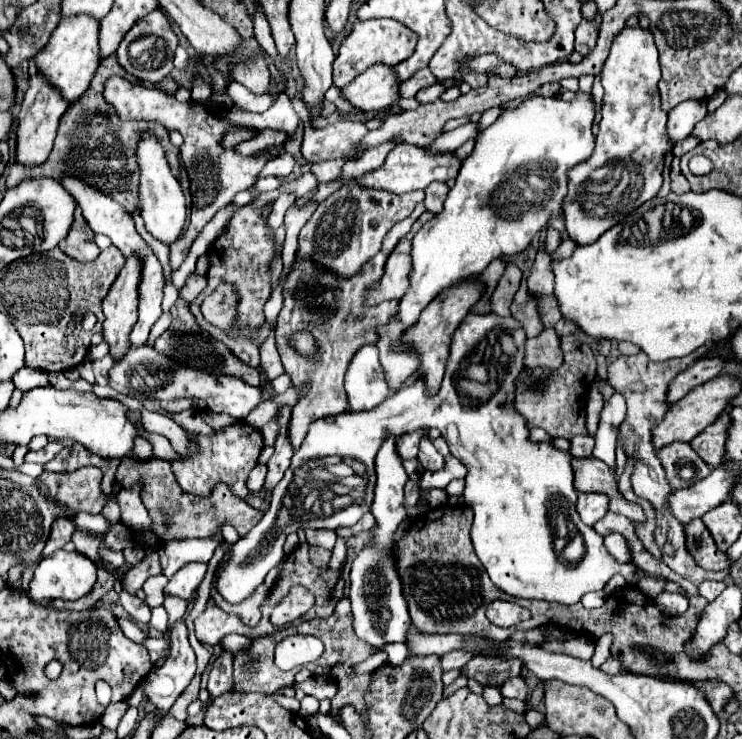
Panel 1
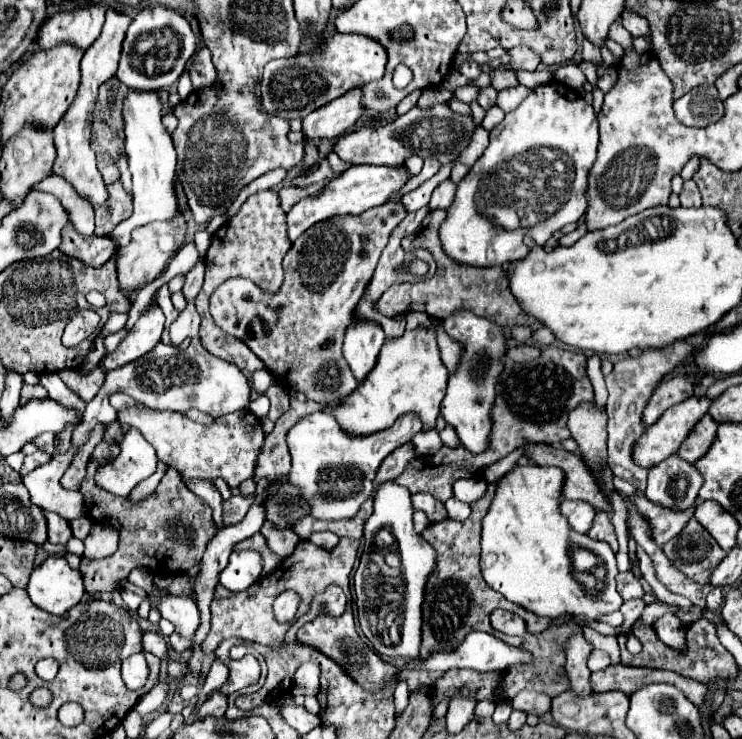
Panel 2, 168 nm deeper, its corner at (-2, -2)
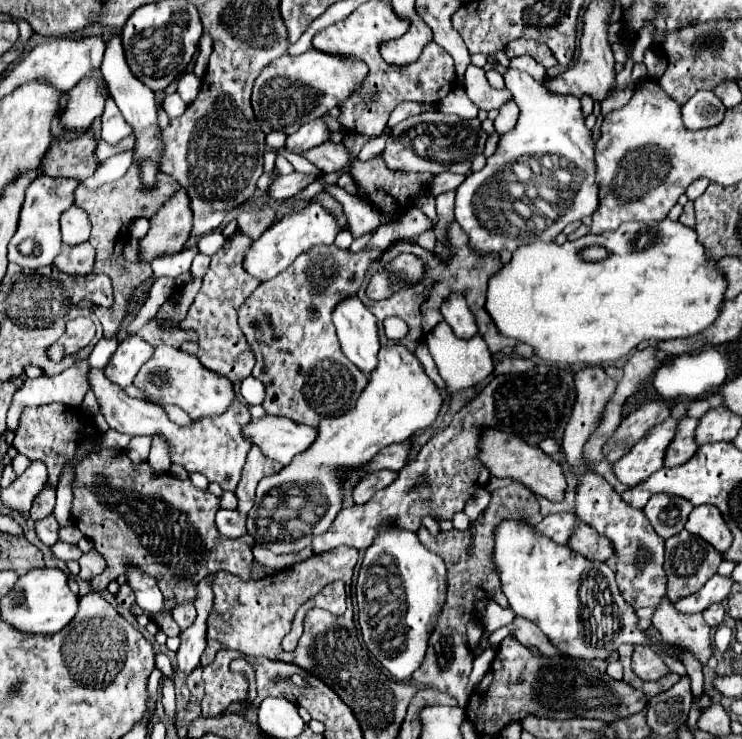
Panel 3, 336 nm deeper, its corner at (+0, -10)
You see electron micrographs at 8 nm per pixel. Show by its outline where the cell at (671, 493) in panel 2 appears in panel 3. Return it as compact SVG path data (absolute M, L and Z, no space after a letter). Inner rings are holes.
M651 495L643 507L643 513L651 521L653 529L663 539L677 535L685 527L691 511L693 503L687 503L687 499L681 499L679 495Z

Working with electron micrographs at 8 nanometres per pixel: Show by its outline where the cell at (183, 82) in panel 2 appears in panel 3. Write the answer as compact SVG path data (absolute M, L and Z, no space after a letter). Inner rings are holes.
M171 93L171 95L167 95L163 99L163 109L169 115L169 119L173 119L173 117L179 117L187 109L187 105L185 105L185 101L177 93Z

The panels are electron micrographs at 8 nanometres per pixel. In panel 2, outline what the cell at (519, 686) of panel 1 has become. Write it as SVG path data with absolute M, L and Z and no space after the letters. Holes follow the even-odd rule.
M521 691L513 701L511 701L513 709L519 709L527 715L537 715L543 717L545 713L551 711L551 697L543 695L543 693L535 693L535 691Z

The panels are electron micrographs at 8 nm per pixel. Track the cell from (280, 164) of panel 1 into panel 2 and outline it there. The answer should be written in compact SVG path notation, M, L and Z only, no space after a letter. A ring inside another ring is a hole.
M275 169L275 171L265 173L265 175L261 175L259 179L255 179L255 181L252 181L245 186L227 210L226 214L228 220L239 211L241 205L248 199L248 197L266 189L273 189L275 185L279 185L279 183L283 181L285 173L287 173L287 171L283 171L283 169Z

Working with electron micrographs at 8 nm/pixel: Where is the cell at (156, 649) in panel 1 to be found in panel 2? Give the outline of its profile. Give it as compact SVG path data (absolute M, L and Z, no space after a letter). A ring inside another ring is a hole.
M257 495L253 507L249 509L249 513L245 515L245 519L243 519L239 525L223 527L223 529L215 535L215 539L211 539L211 543L207 545L207 551L205 551L205 555L203 555L203 559L201 559L201 563L199 563L199 571L197 571L197 575L195 575L195 577L197 577L197 579L195 579L195 593L197 593L197 607L199 607L199 613L201 613L201 623L199 623L199 627L197 627L197 631L195 631L195 635L193 635L191 639L181 637L179 633L173 633L173 635L169 637L169 643L171 643L171 647L173 647L173 651L175 651L177 655L181 655L183 651L193 649L195 645L201 645L201 643L205 641L205 637L207 637L207 633L209 633L209 627L211 627L209 607L211 607L211 601L213 601L213 597L215 597L215 587L217 587L217 583L219 583L219 573L227 567L229 555L231 555L231 551L233 551L233 545L239 543L241 539L247 539L247 537L251 537L253 533L257 533L257 531L261 529L261 525L263 525L263 507L259 507L259 499L263 499L263 495Z

